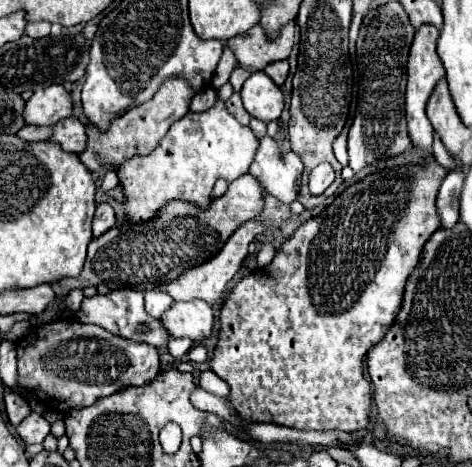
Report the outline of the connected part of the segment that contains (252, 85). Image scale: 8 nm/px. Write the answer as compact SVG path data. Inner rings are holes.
M262 70L250 74L240 94L244 108L250 112L250 116L264 122L280 118L280 112L284 108L282 90Z

